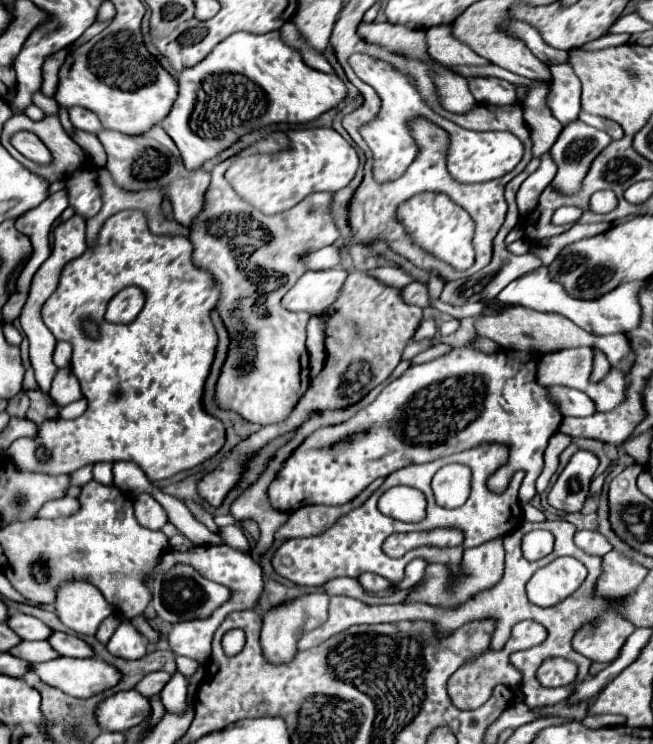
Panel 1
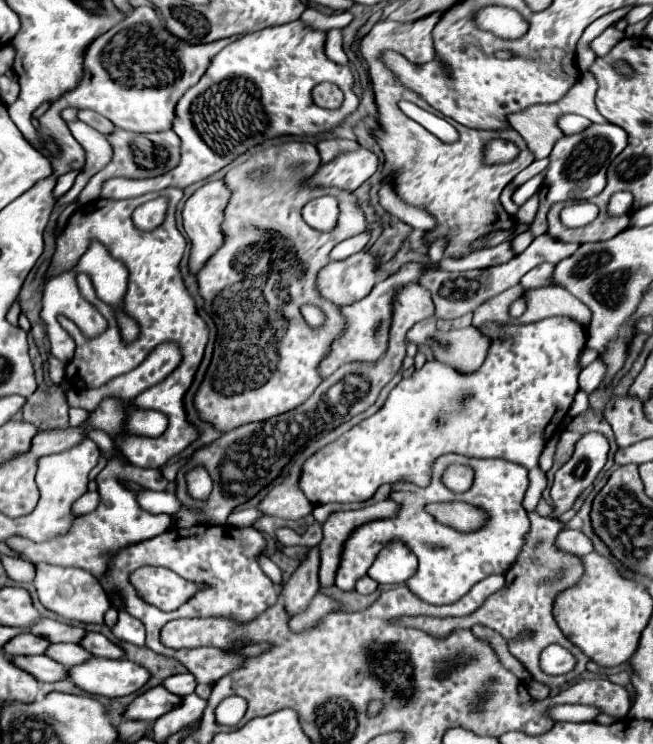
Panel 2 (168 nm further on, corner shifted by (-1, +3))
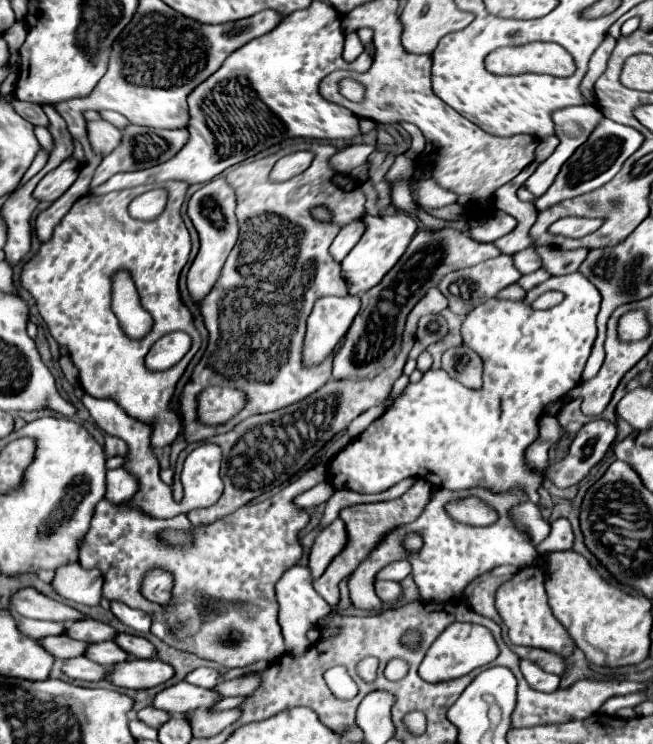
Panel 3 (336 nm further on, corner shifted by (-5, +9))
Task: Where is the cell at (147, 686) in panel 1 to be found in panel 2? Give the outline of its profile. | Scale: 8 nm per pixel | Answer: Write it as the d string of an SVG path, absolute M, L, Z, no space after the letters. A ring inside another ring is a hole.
M186 672L186 674L176 674L176 676L166 678L166 682L164 682L162 686L166 686L170 692L174 692L174 694L178 694L178 696L188 696L188 694L192 694L194 688L196 688L196 678L194 678L190 672Z

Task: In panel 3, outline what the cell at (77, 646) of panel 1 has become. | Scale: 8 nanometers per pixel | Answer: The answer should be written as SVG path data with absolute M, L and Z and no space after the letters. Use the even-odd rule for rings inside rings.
M116 634L114 636L114 642L124 650L128 652L130 656L134 658L152 658L156 654L154 646L142 638L142 636L132 636L132 634Z

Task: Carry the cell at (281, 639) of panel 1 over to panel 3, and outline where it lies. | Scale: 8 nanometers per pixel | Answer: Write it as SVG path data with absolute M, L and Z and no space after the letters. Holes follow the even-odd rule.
M336 518L330 526L326 526L318 538L314 540L314 546L308 556L308 568L312 572L312 580L320 578L332 558L344 548L346 544L346 528L340 518Z

